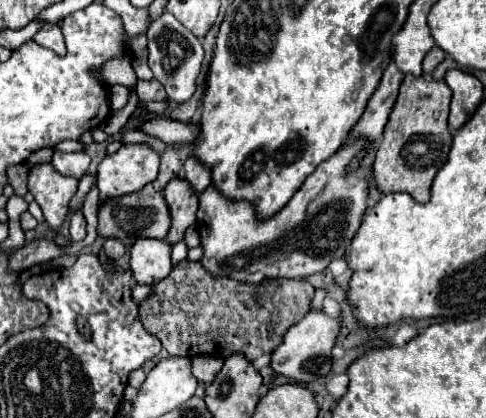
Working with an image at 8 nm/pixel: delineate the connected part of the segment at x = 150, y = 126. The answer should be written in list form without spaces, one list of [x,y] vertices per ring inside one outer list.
[[[152,118],[152,120],[146,120],[140,130],[148,136],[154,136],[166,144],[170,142],[186,142],[186,144],[192,144],[194,142],[194,136],[198,132],[196,128],[198,124],[184,124],[184,122],[178,122],[178,120],[170,120],[170,118]]]

